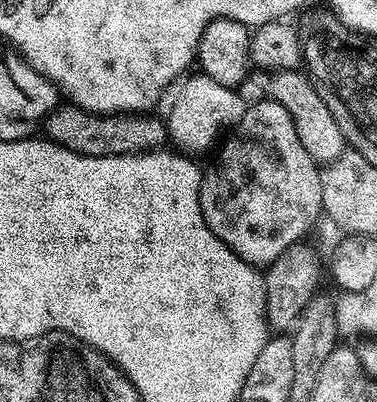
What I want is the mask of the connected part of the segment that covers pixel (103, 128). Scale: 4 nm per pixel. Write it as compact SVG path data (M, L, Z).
M69 102L59 103L46 117L44 132L56 144L63 144L81 156L135 156L141 152L157 152L167 143L167 121L140 112L99 114L78 108Z

